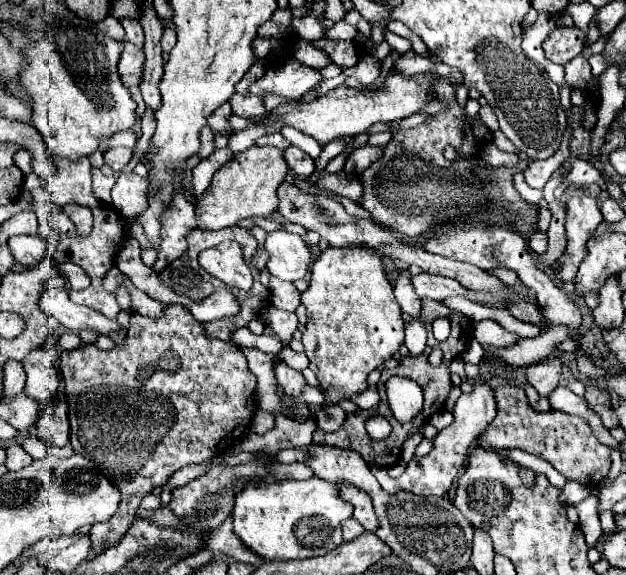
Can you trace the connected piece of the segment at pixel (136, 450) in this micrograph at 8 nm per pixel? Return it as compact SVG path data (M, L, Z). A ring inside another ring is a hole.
M170 304L164 312L164 316L160 320L148 320L146 316L134 316L130 318L130 328L128 328L128 340L122 346L116 346L108 352L98 350L94 344L82 344L74 350L64 350L60 356L60 370L62 370L62 378L66 384L66 398L68 398L68 406L70 406L70 444L76 450L76 454L92 460L100 472L104 472L104 476L108 480L112 480L112 484L116 484L116 488L120 490L120 506L116 510L116 514L106 520L106 522L96 522L90 530L92 536L92 550L94 552L102 552L106 546L114 546L122 540L124 532L132 526L132 522L136 520L136 510L140 506L140 500L144 494L152 492L156 486L164 486L168 482L168 478L180 470L182 466L190 466L190 464L202 464L204 460L210 460L218 454L224 454L236 440L242 438L242 434L250 428L252 416L256 412L256 400L254 400L254 392L256 392L256 378L252 376L252 372L248 372L244 354L240 352L240 348L234 342L222 342L218 338L210 338L204 332L202 322L198 322L188 308L184 308L182 304Z

